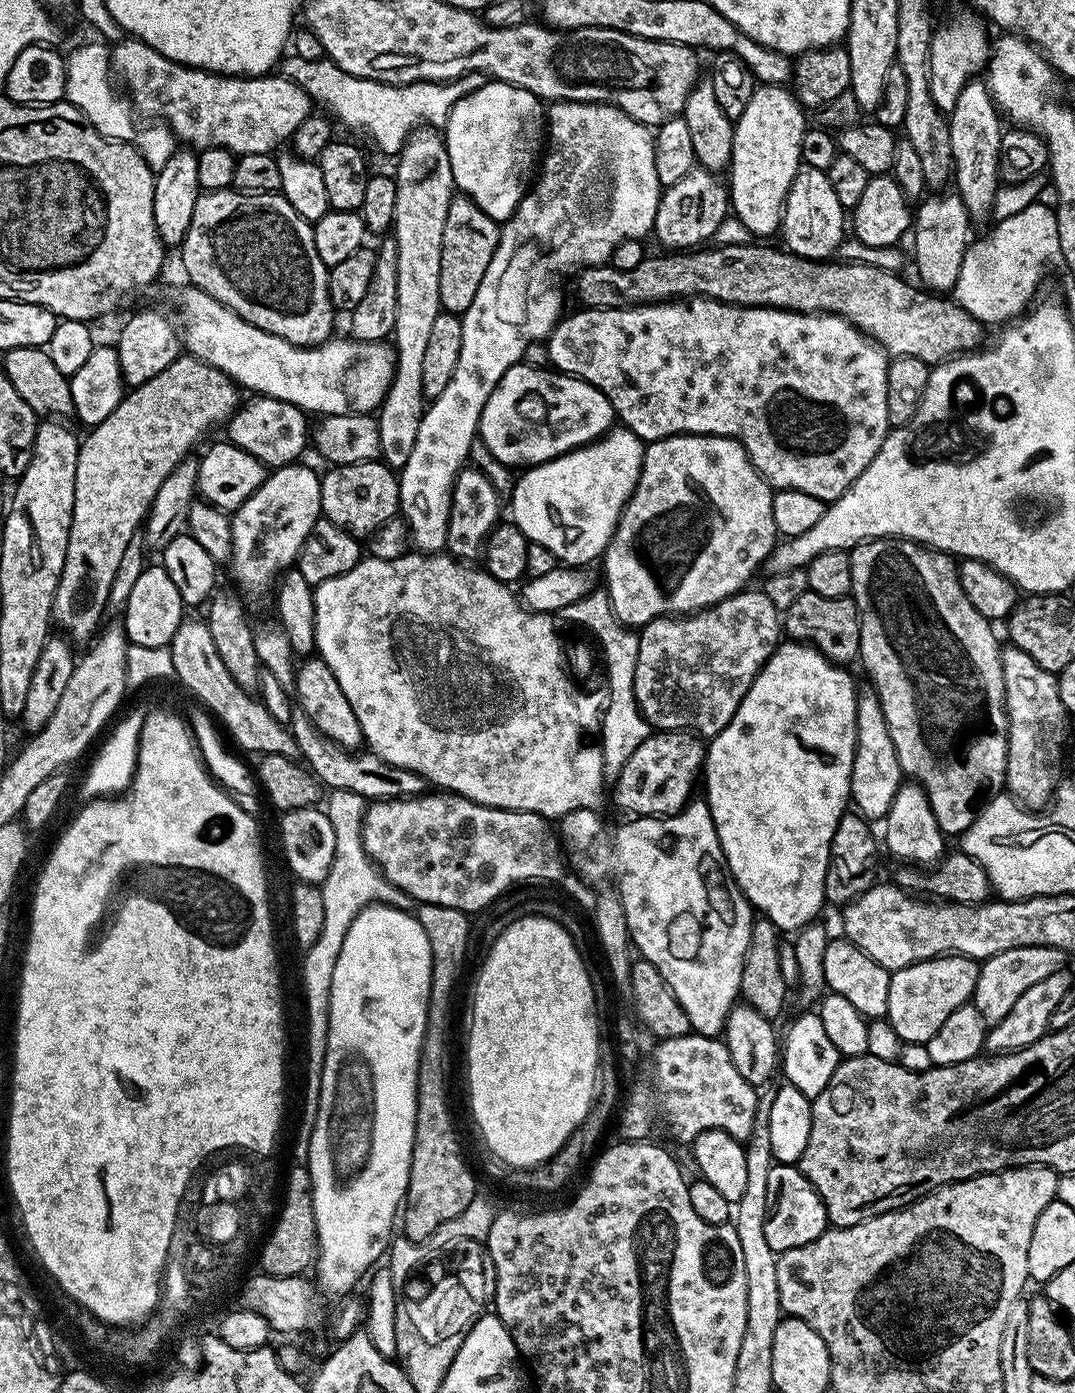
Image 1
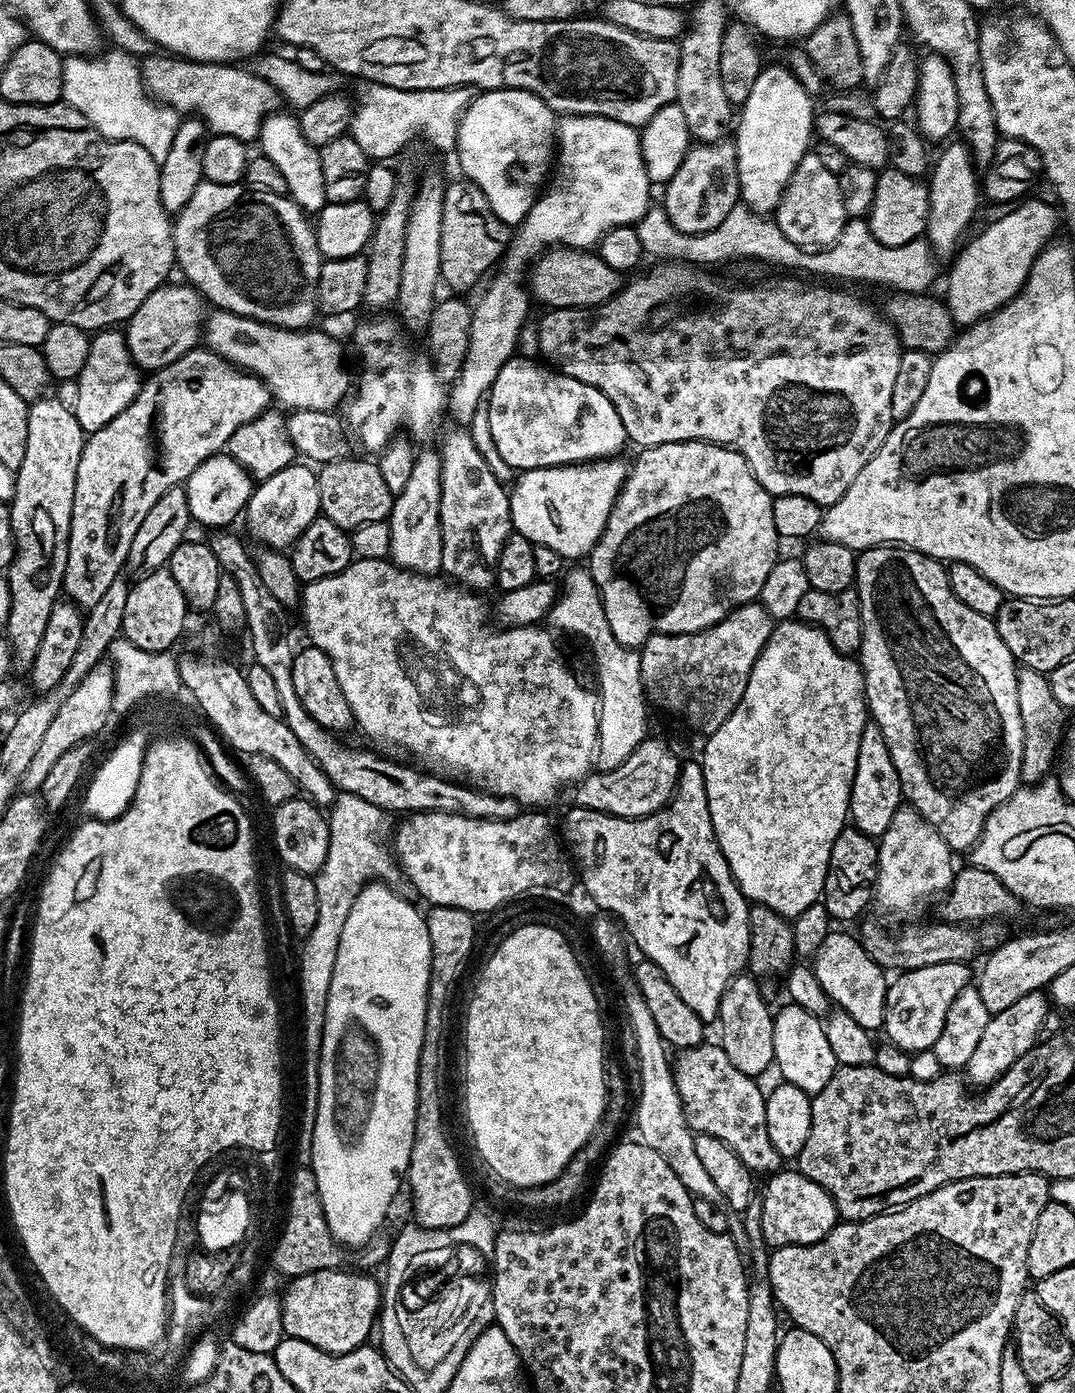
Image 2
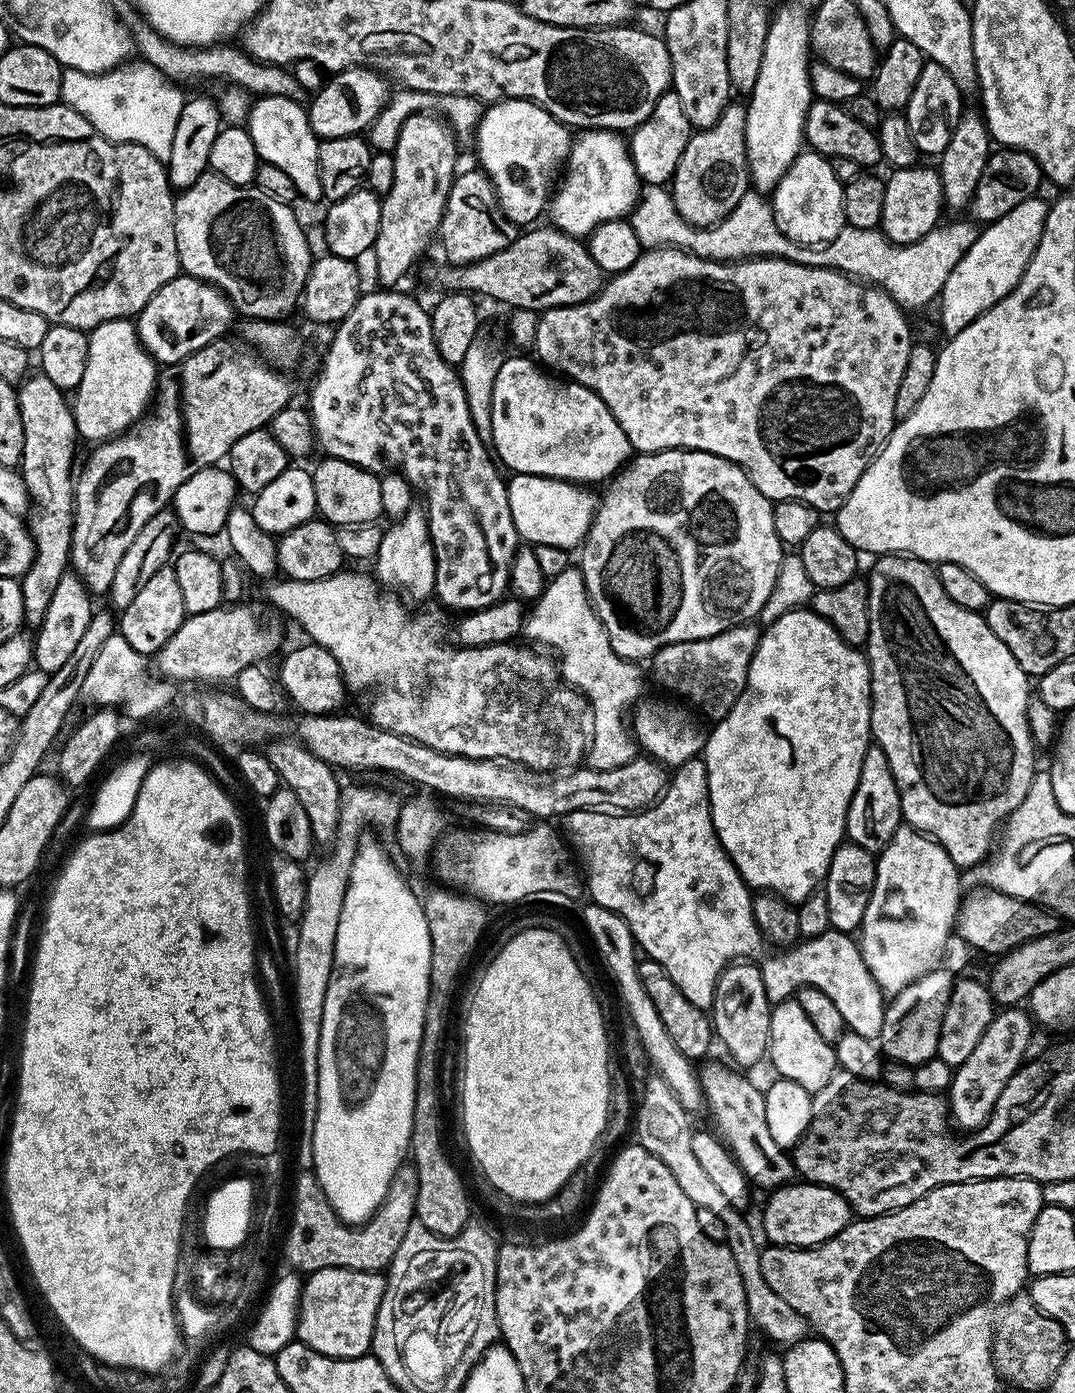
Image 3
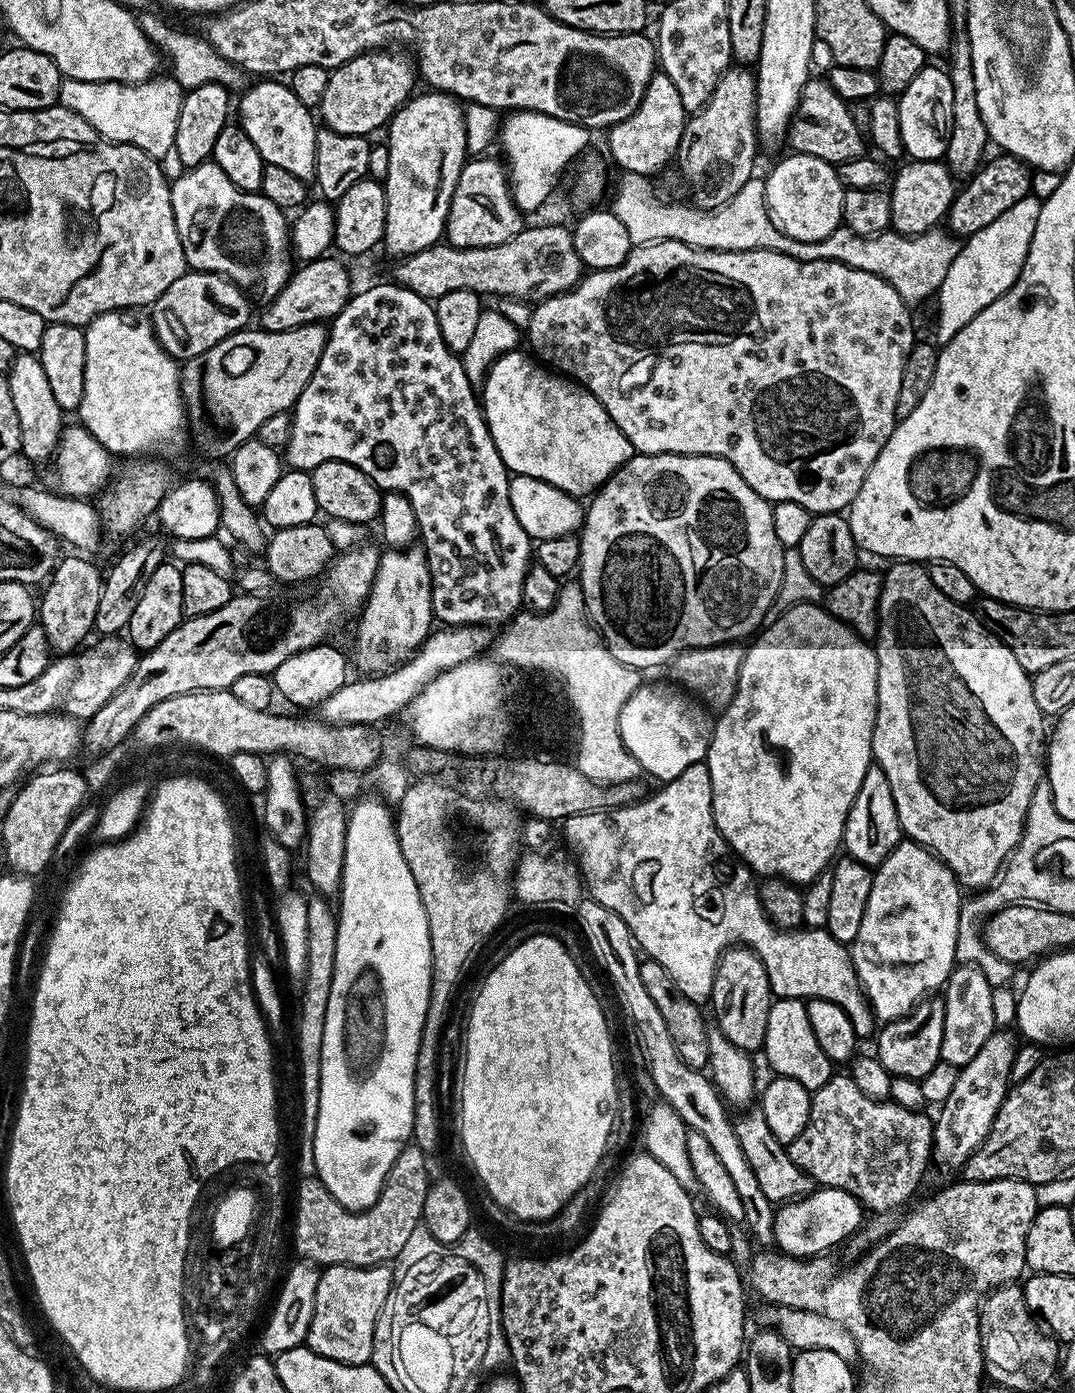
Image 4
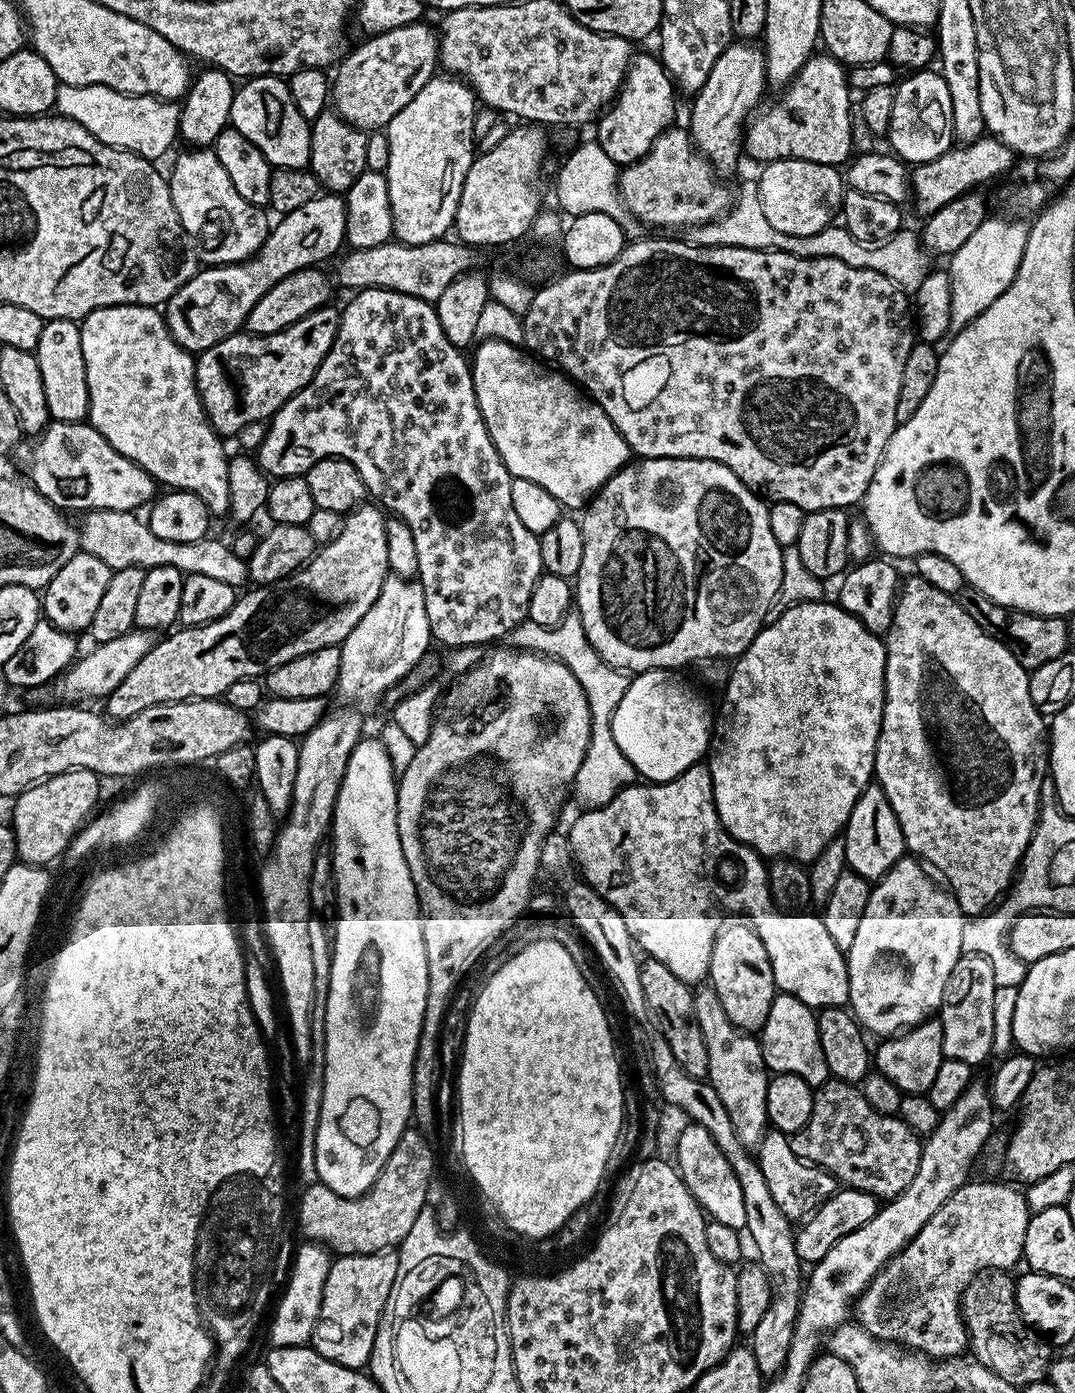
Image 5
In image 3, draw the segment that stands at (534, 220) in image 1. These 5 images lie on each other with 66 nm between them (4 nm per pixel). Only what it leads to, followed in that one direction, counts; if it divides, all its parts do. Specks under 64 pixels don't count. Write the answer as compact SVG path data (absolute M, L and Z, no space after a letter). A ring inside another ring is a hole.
M589 128L573 139L562 179L550 200L551 223L567 236L586 238L602 222L627 217L641 191L642 181L634 170L625 137L607 128ZM413 506L405 516L399 517L393 524L396 525L383 533L381 545L374 549L375 579L385 589L399 590L405 597L413 596L416 600L431 597L436 590L436 559L432 535L428 529L427 511L423 507Z

